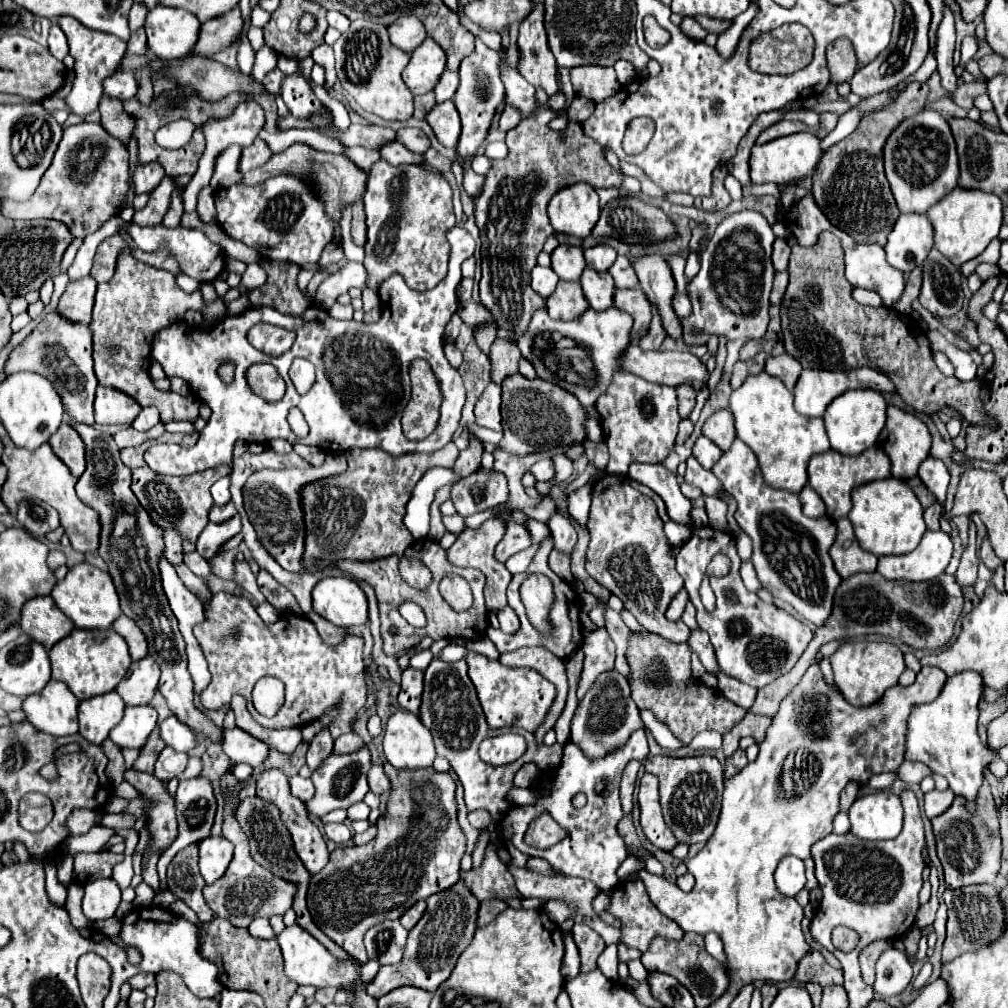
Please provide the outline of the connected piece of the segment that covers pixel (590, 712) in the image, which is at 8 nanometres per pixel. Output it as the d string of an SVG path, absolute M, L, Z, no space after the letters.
M610 669L598 675L592 689L578 703L578 709L572 717L570 741L578 745L590 761L596 761L606 757L614 749L620 749L628 741L632 731L636 731L638 727L644 727L644 723L640 719L638 707L630 699L630 685L624 675Z

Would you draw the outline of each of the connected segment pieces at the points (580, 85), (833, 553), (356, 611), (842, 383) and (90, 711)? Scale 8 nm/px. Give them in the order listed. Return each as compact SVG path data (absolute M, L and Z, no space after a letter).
M598 65L572 67L570 77L576 95L582 95L590 101L600 101L620 91L614 67L598 67Z
M842 517L836 521L838 531L836 531L836 541L830 547L830 557L834 561L834 567L842 579L848 579L850 575L862 573L862 571L876 571L878 557L864 551L852 531L852 525L848 517Z
M324 577L312 589L312 609L338 627L368 623L368 601L350 577Z
M804 369L794 387L794 407L804 417L822 417L832 399L848 391L848 373Z
M116 691L84 699L78 705L78 723L80 735L90 743L102 743L108 737L108 731L122 719L124 701Z

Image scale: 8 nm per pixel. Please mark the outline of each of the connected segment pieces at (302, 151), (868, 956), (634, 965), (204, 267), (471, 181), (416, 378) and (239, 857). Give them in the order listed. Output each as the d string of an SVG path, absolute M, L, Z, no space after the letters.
M294 143L290 145L286 151L282 153L274 153L270 157L268 163L264 163L260 169L252 169L252 173L244 175L244 183L246 185L258 185L270 177L276 177L278 173L284 175L292 175L298 177L302 181L306 181L314 195L324 203L326 215L334 221L334 243L342 243L342 233L340 233L340 219L342 219L342 209L346 205L356 205L358 201L362 201L364 193L366 193L366 183L368 183L368 173L358 167L354 161L350 161L346 155L334 155L334 153L322 153L316 151L308 145L302 143Z
M874 941L860 953L860 969L862 969L862 977L866 985L874 983L874 965L878 957L890 947L892 947L892 941Z
M634 959L628 962L627 965L628 965L630 977L632 977L633 979L639 982L646 981L648 971L643 966L640 959Z
M130 223L128 225L128 231L132 235L132 239L136 241L138 249L142 251L158 251L158 249L168 249L168 253L178 261L180 265L180 271L186 273L188 277L200 281L200 283L212 283L216 281L224 269L226 269L226 255L224 251L210 243L208 237L196 229L186 229L186 227L174 227L174 229L164 229L162 225L156 225L156 227L140 227L140 225L134 225Z
M466 165L466 173L464 173L464 189L468 191L468 195L476 197L476 193L480 193L480 185L484 181L484 175L476 175L470 165Z
M412 361L409 375L412 391L402 415L402 431L408 441L422 441L434 433L438 425L442 393L428 361Z
M263 771L252 774L244 783L236 783L232 787L228 787L228 791L224 793L224 825L222 825L222 835L230 843L234 843L234 859L232 859L230 867L226 869L224 877L220 877L220 881L204 887L204 899L206 899L208 907L216 913L216 917L230 921L234 927L248 927L256 917L284 915L288 911L288 907L292 907L292 893L296 891L296 887L292 883L280 881L278 877L272 877L272 873L268 873L262 865L258 865L250 857L248 837L242 833L242 829L240 829L240 825L236 821L236 815L234 815L238 793L246 785L256 783L262 773Z

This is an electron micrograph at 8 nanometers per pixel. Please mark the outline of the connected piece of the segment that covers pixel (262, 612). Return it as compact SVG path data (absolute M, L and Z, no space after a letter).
M260 603L258 607L256 607L256 611L258 611L258 615L266 621L266 623L274 623L278 617L280 617L280 613L270 605L270 603Z

